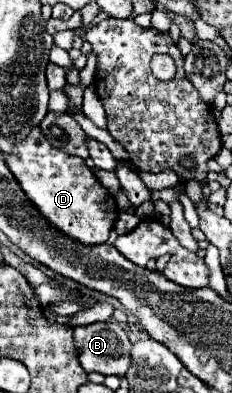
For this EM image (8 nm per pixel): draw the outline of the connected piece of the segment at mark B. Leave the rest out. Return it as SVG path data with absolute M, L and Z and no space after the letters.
M117 321L91 323L73 329L77 357L85 371L125 375L131 363L131 341Z

